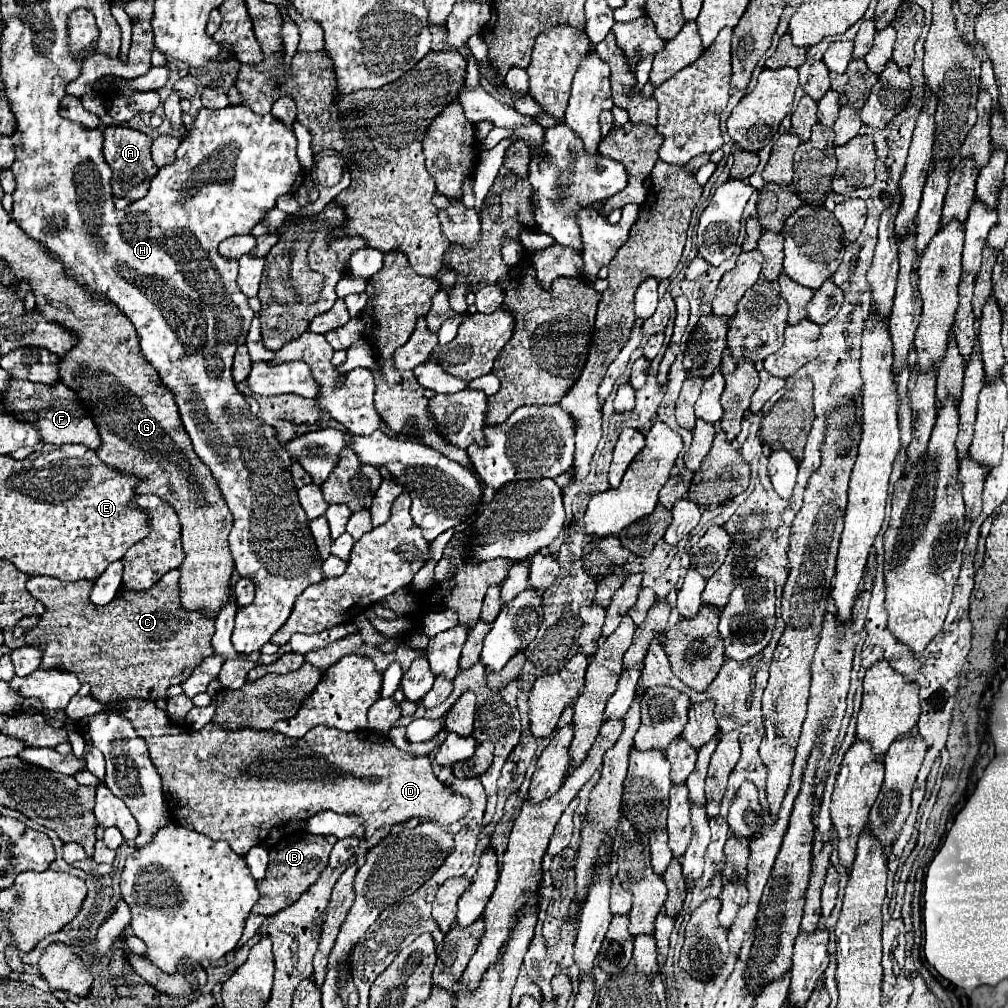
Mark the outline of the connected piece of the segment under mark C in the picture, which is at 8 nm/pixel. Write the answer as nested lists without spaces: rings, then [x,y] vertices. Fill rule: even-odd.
[[[179,571],[165,573],[151,589],[147,591],[129,591],[119,589],[115,601],[105,607],[91,603],[90,592],[95,580],[79,580],[65,583],[55,577],[31,577],[27,581],[27,591],[45,605],[45,613],[35,629],[31,629],[25,639],[29,645],[43,647],[43,665],[41,669],[61,669],[71,671],[79,677],[81,683],[91,685],[91,697],[101,703],[127,701],[127,699],[167,699],[171,685],[183,683],[195,667],[209,655],[213,655],[211,637],[215,633],[215,619],[207,617],[201,611],[185,611],[179,601]]]

